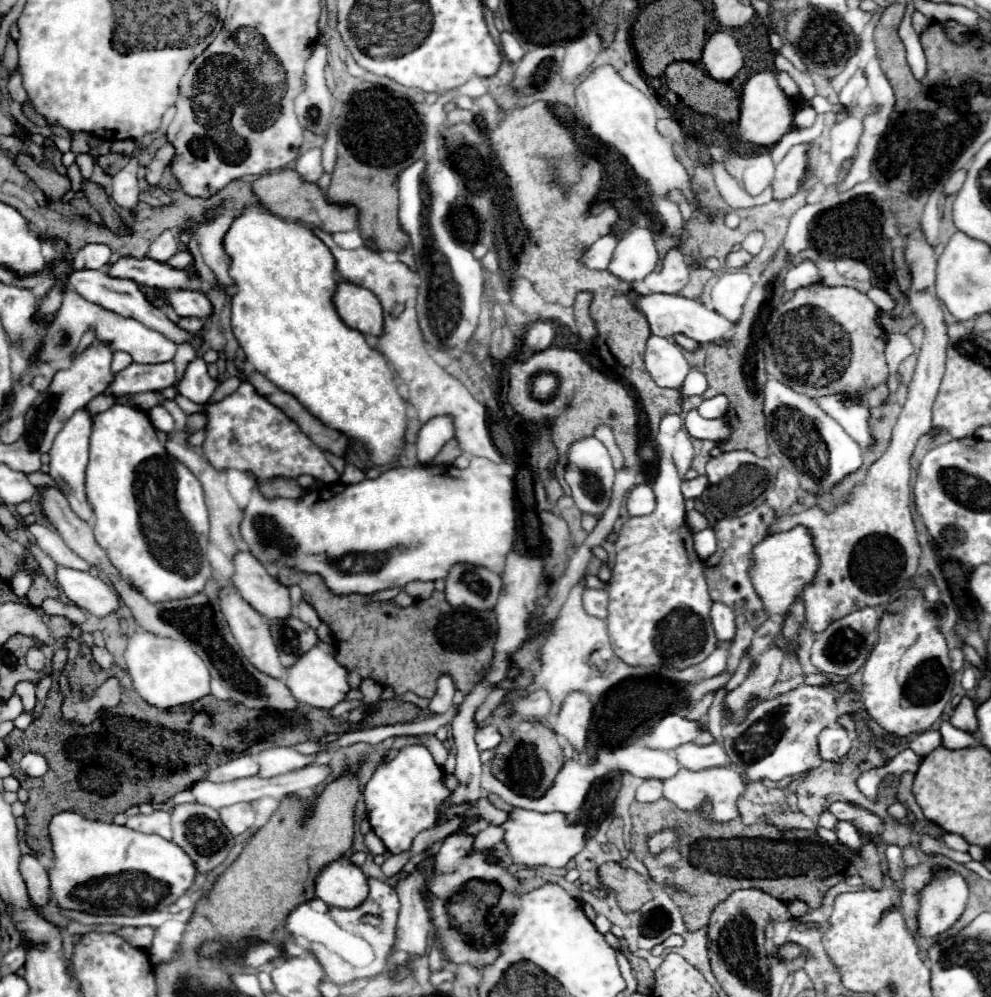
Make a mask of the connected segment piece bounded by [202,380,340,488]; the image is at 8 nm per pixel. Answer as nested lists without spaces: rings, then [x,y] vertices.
[[[244,380],[238,390],[222,402],[204,404],[204,412],[208,414],[208,426],[202,452],[216,470],[236,468],[248,472],[256,478],[260,488],[268,486],[274,478],[298,478],[302,474],[314,476],[326,484],[338,482],[340,476],[330,466],[324,452],[304,436],[292,418],[260,396],[250,382]]]

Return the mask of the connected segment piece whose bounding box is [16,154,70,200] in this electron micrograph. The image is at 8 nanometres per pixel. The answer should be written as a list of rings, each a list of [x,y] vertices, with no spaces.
[[[18,154],[16,164],[38,184],[38,188],[46,194],[48,200],[58,200],[70,190],[68,176],[58,174],[54,168],[46,168],[46,166],[36,164],[30,154]]]

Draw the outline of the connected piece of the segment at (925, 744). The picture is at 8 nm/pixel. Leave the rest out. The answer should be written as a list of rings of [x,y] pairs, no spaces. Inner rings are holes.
[[[928,730],[928,732],[922,732],[918,738],[914,738],[914,742],[910,742],[912,750],[918,754],[918,756],[928,756],[932,750],[940,748],[942,746],[942,736],[938,730]]]

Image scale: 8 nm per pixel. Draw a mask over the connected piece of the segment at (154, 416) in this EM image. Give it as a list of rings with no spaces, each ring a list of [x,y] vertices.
[[[154,406],[148,414],[150,414],[150,420],[152,420],[156,430],[162,430],[162,432],[172,432],[174,430],[174,420],[168,414],[168,410],[164,410],[162,406]]]

